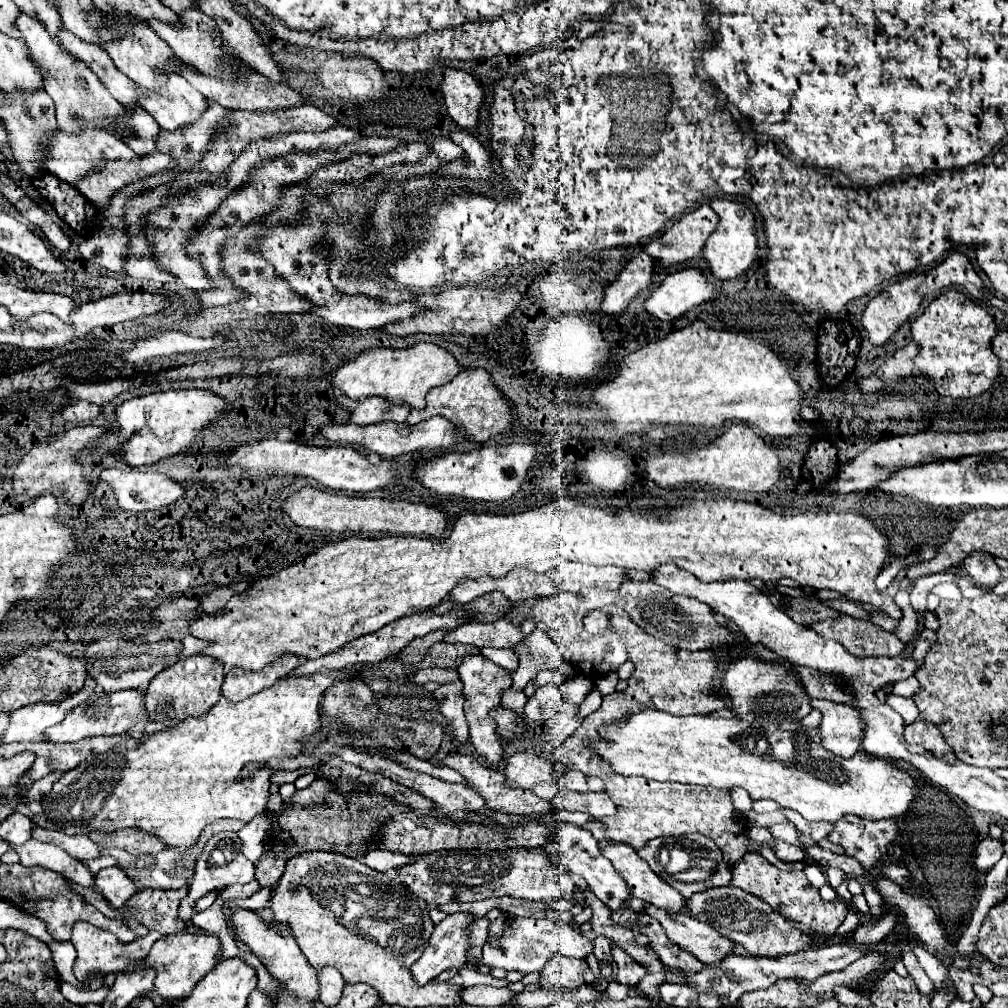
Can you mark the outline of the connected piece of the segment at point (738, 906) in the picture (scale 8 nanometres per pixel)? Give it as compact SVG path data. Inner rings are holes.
M735 886L711 888L701 894L693 894L687 900L687 912L699 918L701 922L711 924L711 928L715 928L717 932L723 932L727 938L735 940L737 944L741 944L751 956L779 958L783 954L795 954L795 952L807 950L813 944L813 936L809 932L803 932L799 926L779 916L779 912L775 912L763 900Z

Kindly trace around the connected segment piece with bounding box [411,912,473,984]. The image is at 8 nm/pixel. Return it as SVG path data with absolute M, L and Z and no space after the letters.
M457 912L457 914L449 914L443 922L435 926L435 932L423 956L411 968L411 972L415 974L413 978L419 984L427 984L447 968L453 966L461 968L465 964L467 942L469 942L465 926L471 922L473 922L471 914Z

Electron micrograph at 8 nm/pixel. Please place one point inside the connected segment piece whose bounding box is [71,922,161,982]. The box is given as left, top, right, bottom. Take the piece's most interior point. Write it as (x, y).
(97, 951)

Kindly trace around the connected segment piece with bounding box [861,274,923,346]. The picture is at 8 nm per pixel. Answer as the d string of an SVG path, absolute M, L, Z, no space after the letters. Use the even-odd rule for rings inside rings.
M911 274L911 276L907 276L899 282L889 284L883 292L879 292L873 300L869 300L869 304L863 312L861 324L867 330L869 340L871 340L873 346L883 346L889 340L889 336L893 336L901 328L901 324L905 320L909 320L911 316L917 316L919 306L921 306L921 296L917 294L917 286L921 282L923 282L923 274Z

